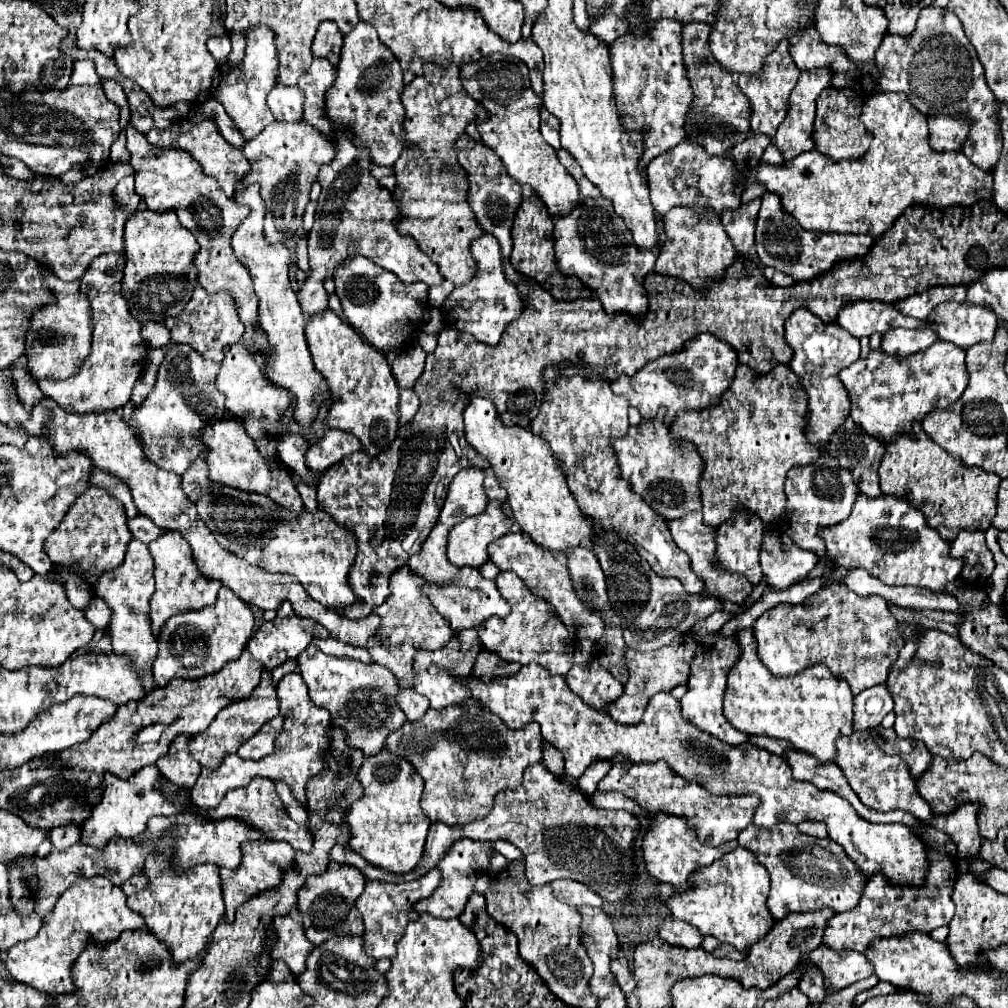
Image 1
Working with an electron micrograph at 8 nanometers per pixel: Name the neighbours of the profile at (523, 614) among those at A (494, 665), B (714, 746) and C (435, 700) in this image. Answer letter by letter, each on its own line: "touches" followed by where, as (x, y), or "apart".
A: touches (503, 658)
B: touches (544, 668)
C: touches (479, 639)

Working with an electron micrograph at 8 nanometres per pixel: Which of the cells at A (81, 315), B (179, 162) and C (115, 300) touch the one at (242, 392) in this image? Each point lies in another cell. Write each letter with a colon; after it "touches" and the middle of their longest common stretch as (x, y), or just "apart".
A: apart
B: touches (257, 361)
C: apart

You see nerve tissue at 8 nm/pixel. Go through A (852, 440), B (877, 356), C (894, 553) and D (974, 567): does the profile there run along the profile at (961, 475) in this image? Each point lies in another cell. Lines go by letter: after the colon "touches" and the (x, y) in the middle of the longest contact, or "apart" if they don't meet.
A: touches (878, 468)
B: touches (905, 432)
C: touches (921, 512)
D: touches (967, 530)

